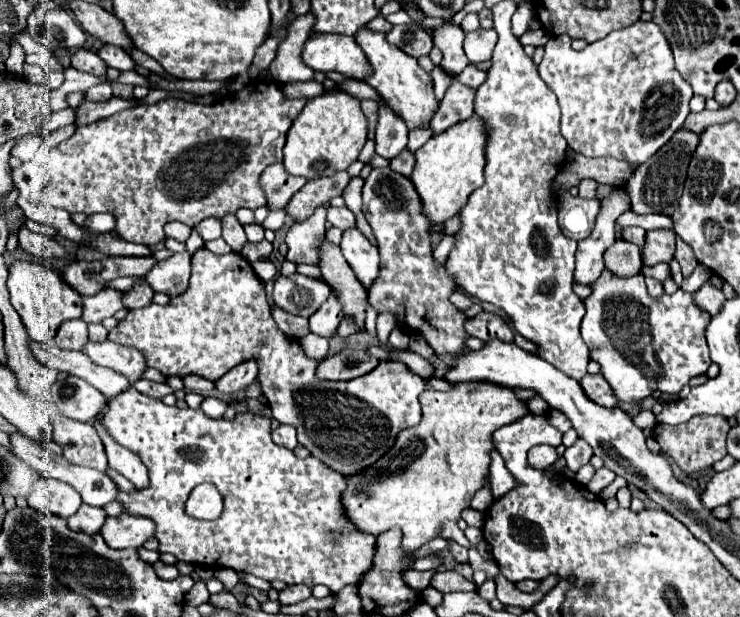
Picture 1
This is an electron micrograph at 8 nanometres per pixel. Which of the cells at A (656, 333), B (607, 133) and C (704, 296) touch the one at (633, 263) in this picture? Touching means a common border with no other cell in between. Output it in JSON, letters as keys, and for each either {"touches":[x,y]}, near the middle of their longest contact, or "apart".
{"A":{"touches":[621,277]},"B":"apart","C":"apart"}

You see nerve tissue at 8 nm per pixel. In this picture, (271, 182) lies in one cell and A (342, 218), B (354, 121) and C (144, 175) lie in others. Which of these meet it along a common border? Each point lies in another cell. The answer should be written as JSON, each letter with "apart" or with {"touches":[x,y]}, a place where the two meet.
{"A":"apart","B":{"touches":[291,174]},"C":{"touches":[259,178]}}

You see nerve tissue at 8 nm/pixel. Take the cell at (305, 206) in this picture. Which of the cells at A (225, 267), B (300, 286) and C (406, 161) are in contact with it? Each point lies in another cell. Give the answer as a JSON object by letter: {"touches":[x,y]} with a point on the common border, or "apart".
{"A":"apart","B":"apart","C":"apart"}

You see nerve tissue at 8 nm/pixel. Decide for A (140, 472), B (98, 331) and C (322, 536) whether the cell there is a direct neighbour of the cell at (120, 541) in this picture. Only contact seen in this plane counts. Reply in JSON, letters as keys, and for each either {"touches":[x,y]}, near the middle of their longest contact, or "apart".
{"A":"apart","B":"apart","C":{"touches":[147,517]}}

